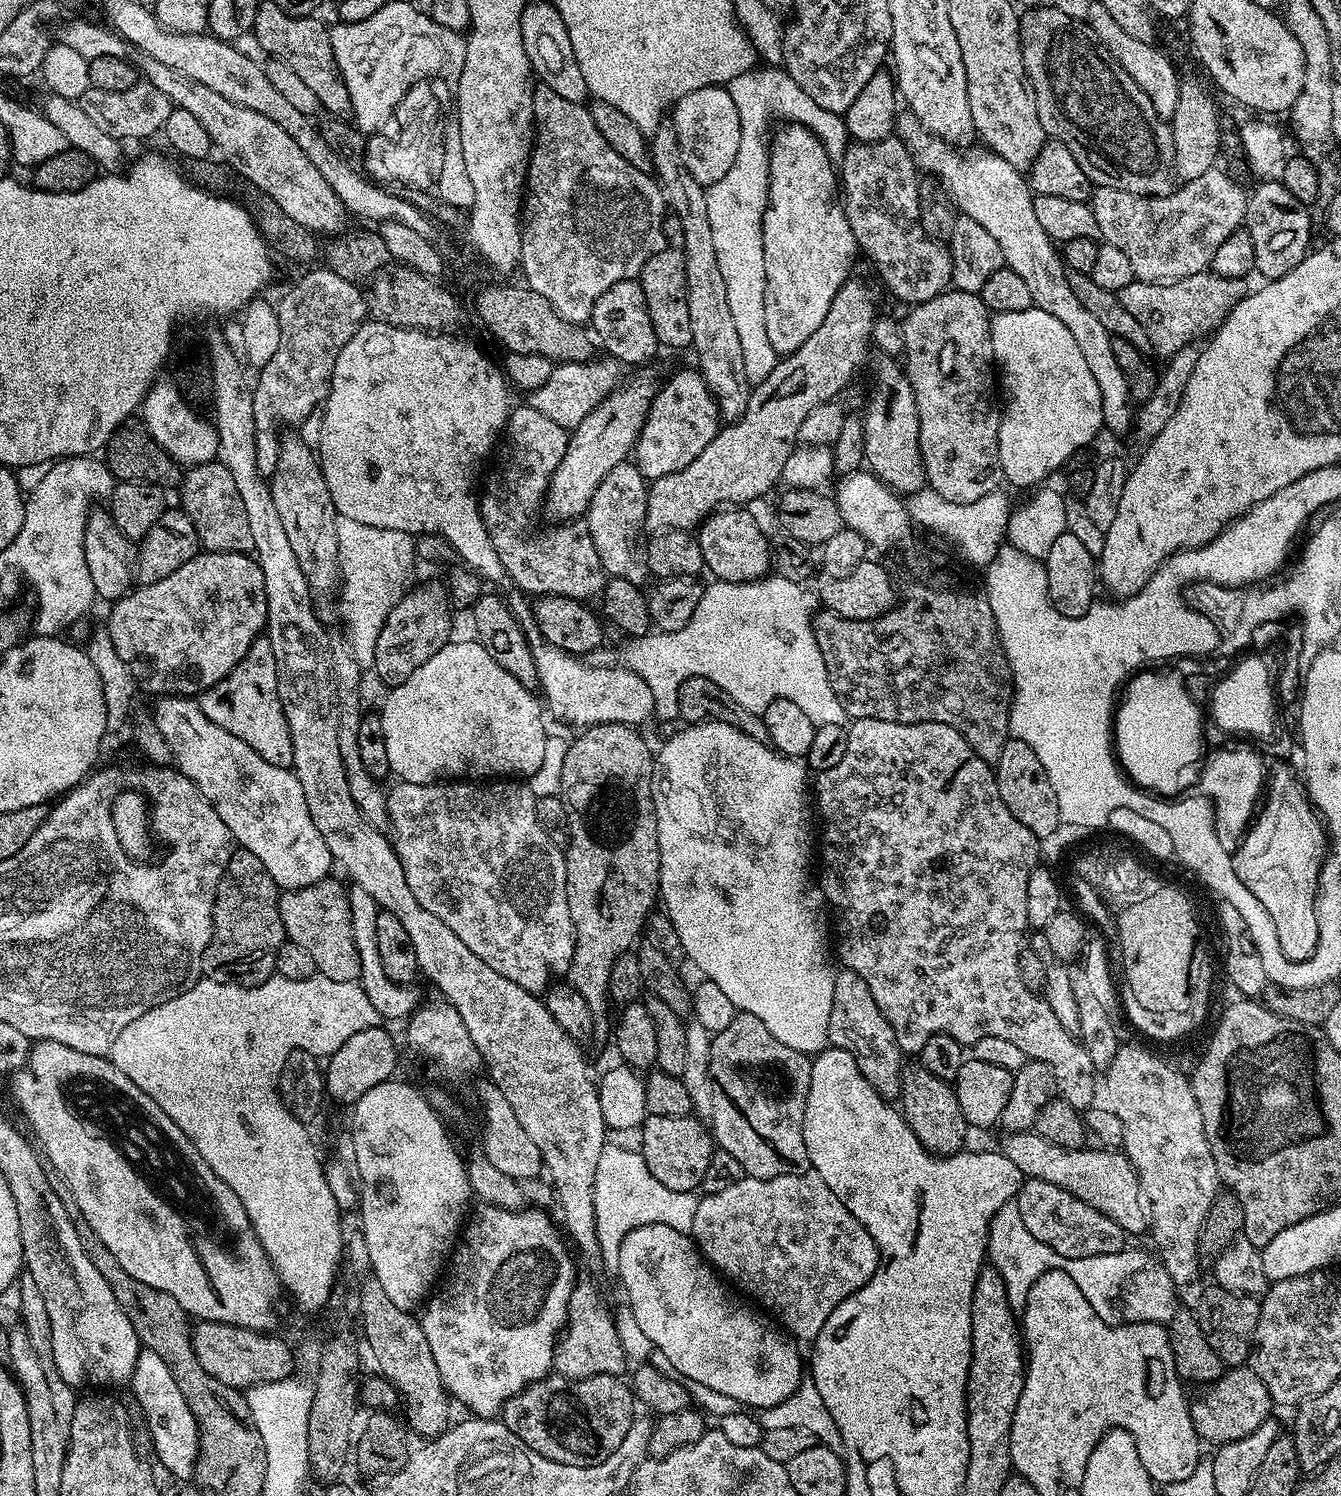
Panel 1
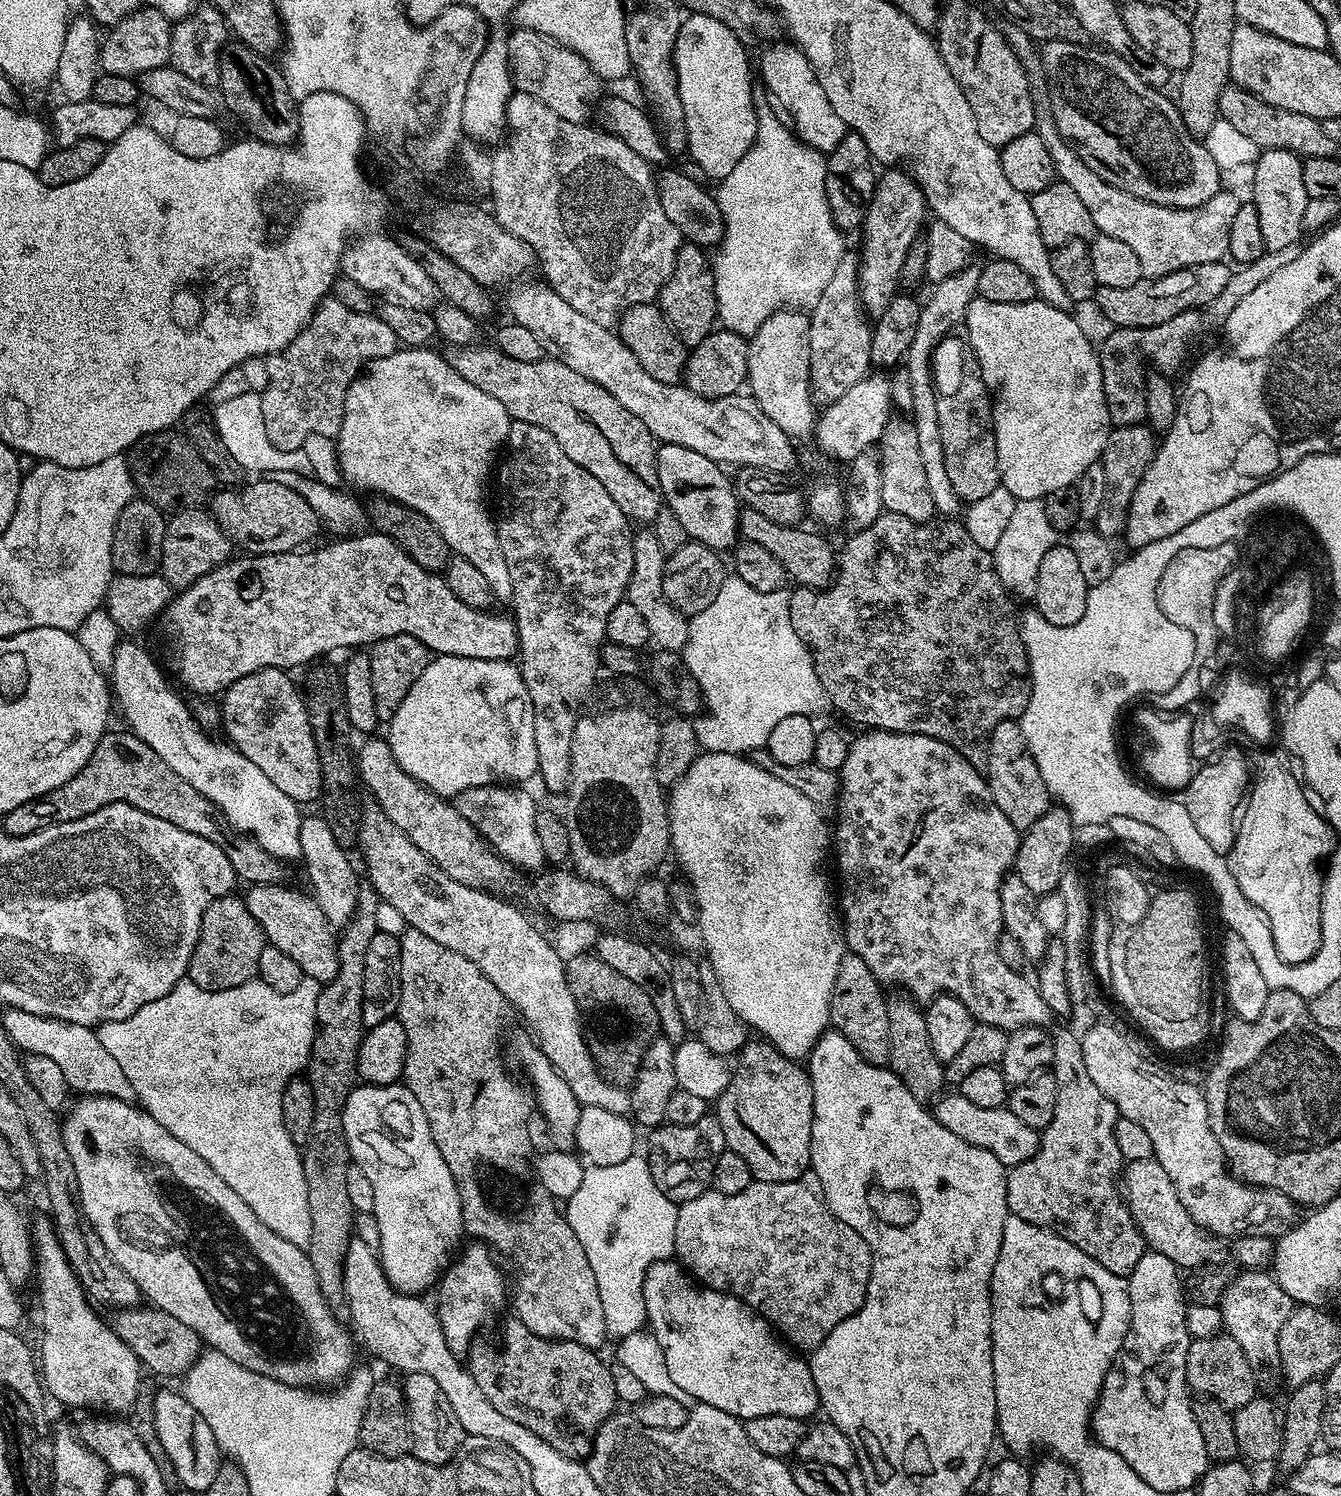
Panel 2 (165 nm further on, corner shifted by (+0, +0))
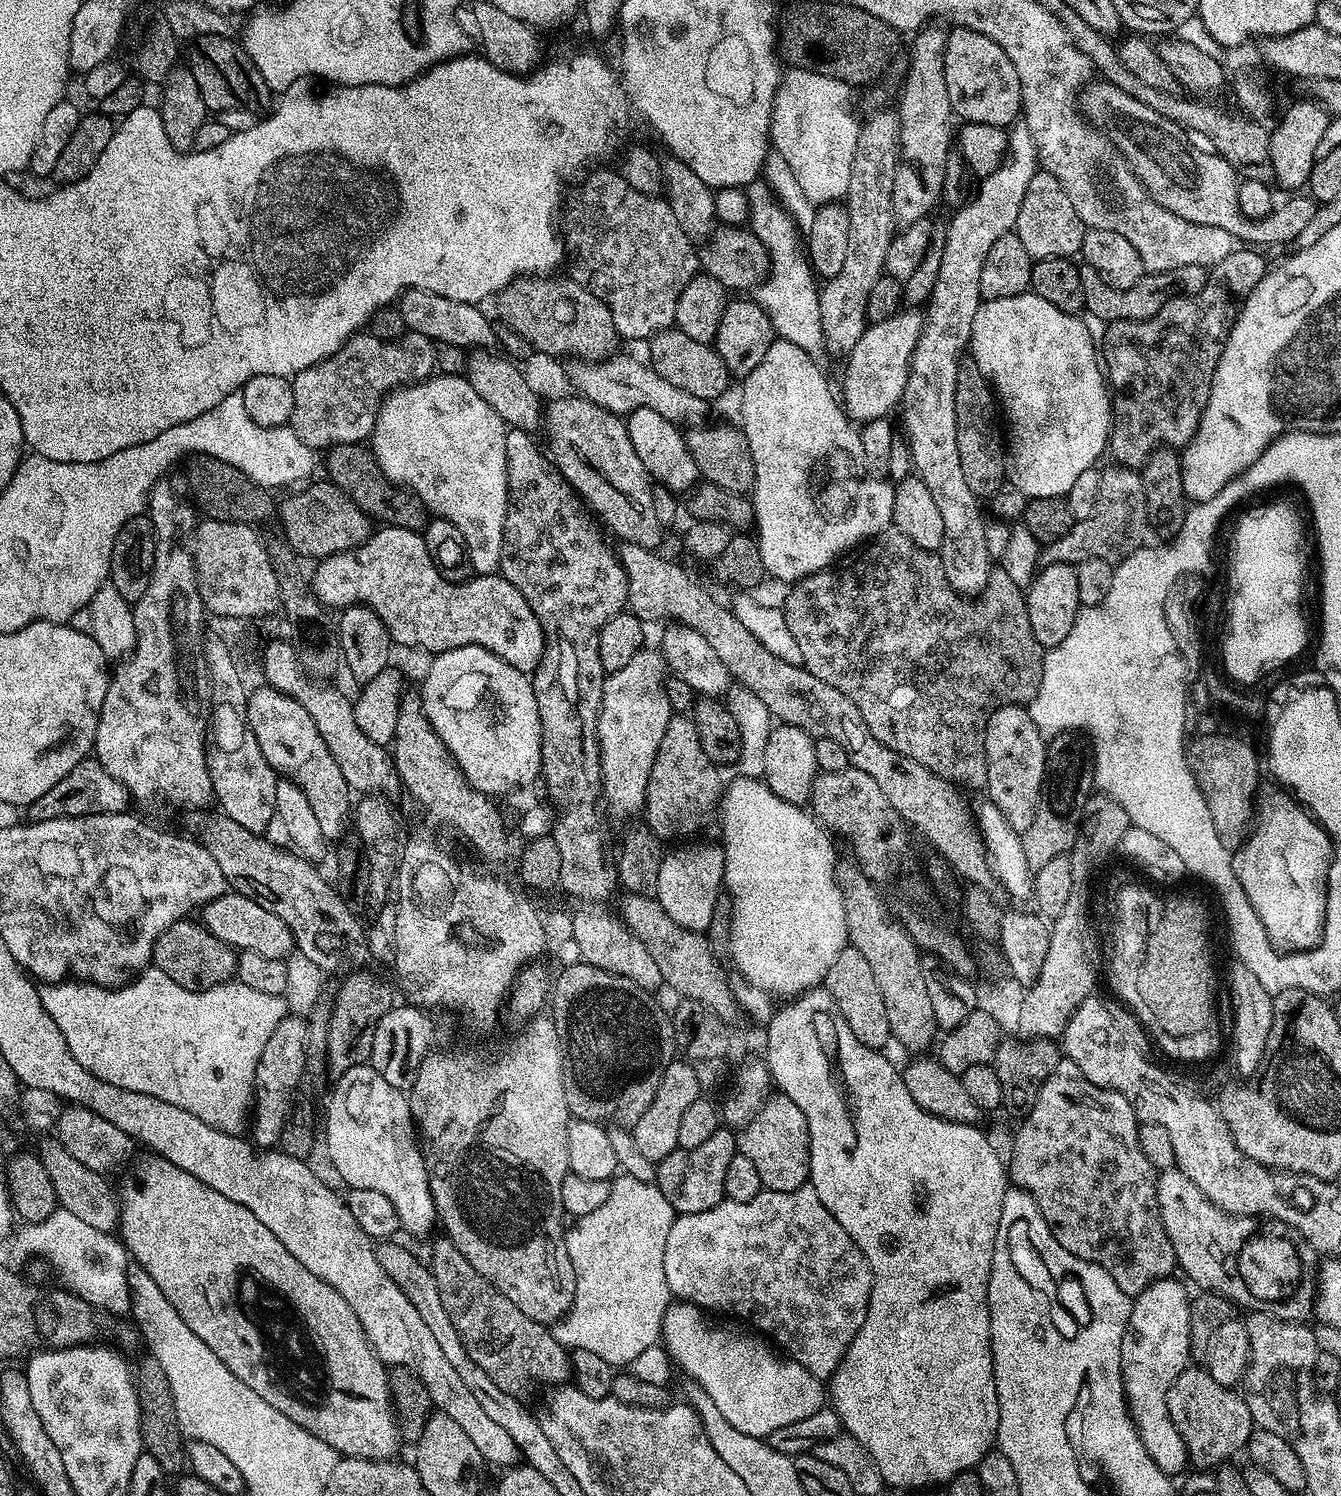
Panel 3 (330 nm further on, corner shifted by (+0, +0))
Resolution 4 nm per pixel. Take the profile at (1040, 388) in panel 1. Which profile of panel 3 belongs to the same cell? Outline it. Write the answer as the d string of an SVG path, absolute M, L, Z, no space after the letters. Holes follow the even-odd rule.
M1027 290L1020 296L1010 298L998 298L997 300L985 300L981 303L978 314L974 314L974 330L970 345L970 358L978 366L978 370L988 381L993 393L998 397L1002 405L1003 415L1006 417L1006 428L1012 431L1006 440L1006 480L1009 485L1026 497L1050 498L1051 496L1067 497L1070 486L1080 477L1082 470L1090 470L1097 467L1100 455L1105 455L1108 446L1108 434L1112 426L1112 398L1110 389L1106 383L1105 373L1102 371L1101 361L1098 359L1098 344L1092 341L1086 325L1080 321L1079 315L1071 316L1058 306L1050 306L1046 298L1038 298L1036 293Z

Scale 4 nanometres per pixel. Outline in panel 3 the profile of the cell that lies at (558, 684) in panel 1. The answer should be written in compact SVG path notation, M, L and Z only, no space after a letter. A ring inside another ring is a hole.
M433 374L427 380L422 380L418 384L409 384L403 388L395 389L385 396L380 413L376 419L376 425L370 437L370 447L378 466L384 472L384 477L393 484L401 485L413 492L428 507L429 513L433 517L441 516L450 522L454 522L454 526L458 526L458 530L462 530L462 538L466 538L466 546L468 553L472 559L472 570L476 574L492 574L500 567L500 555L502 554L502 538L504 537L504 523L506 522L506 514L508 513L508 475L506 474L506 434L508 428L502 418L498 418L498 414L494 414L494 410L490 410L490 406L486 406L486 402L482 402L482 397L474 391L474 386L470 386L470 382L464 376L445 376L443 374Z

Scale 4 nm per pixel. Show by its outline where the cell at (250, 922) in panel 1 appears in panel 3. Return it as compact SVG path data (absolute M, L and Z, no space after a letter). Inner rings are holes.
M185 918L174 922L154 942L152 951L152 964L162 974L174 978L178 986L182 986L191 992L206 992L208 989L218 986L222 981L228 982L236 975L237 949L230 947L221 940L215 941L209 938L203 923Z

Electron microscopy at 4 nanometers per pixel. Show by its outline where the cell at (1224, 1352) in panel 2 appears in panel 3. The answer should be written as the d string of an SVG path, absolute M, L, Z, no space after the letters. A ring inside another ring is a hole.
M1189 1366L1178 1374L1168 1391L1168 1413L1170 1422L1182 1434L1189 1461L1209 1470L1227 1465L1235 1452L1243 1453L1254 1431L1247 1399L1216 1382L1204 1366Z

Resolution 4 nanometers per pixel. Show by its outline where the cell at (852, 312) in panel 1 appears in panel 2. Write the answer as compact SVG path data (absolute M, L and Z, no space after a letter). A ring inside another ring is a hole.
M892 166L879 173L876 181L876 189L868 203L868 213L862 225L864 241L858 247L860 258L860 303L863 304L865 313L869 317L875 318L890 306L890 302L898 295L900 288L900 275L902 274L902 264L910 251L910 246L921 235L924 224L924 212L929 211L929 206L924 200L924 192L920 189L920 184L911 171L900 166Z

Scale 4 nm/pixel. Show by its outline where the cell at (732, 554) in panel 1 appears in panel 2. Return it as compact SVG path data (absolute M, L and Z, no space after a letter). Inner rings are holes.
M661 443L656 450L656 469L658 470L658 482L664 495L664 504L682 522L686 529L689 541L701 544L707 548L713 548L721 554L735 549L740 536L740 510L741 503L736 495L733 481L723 467L715 464L706 454L698 454L698 450L686 450L686 446Z

